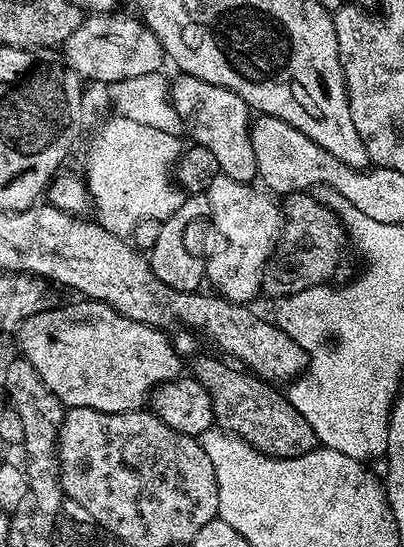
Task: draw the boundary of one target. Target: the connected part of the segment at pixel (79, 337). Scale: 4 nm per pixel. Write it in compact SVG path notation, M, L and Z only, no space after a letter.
M78 298L75 301L63 308L51 306L46 312L30 316L22 321L16 333L20 356L35 368L36 374L64 405L101 412L136 412L149 401L158 385L179 379L178 352L170 345L166 337L169 335L163 329L124 318L124 314L98 300Z

